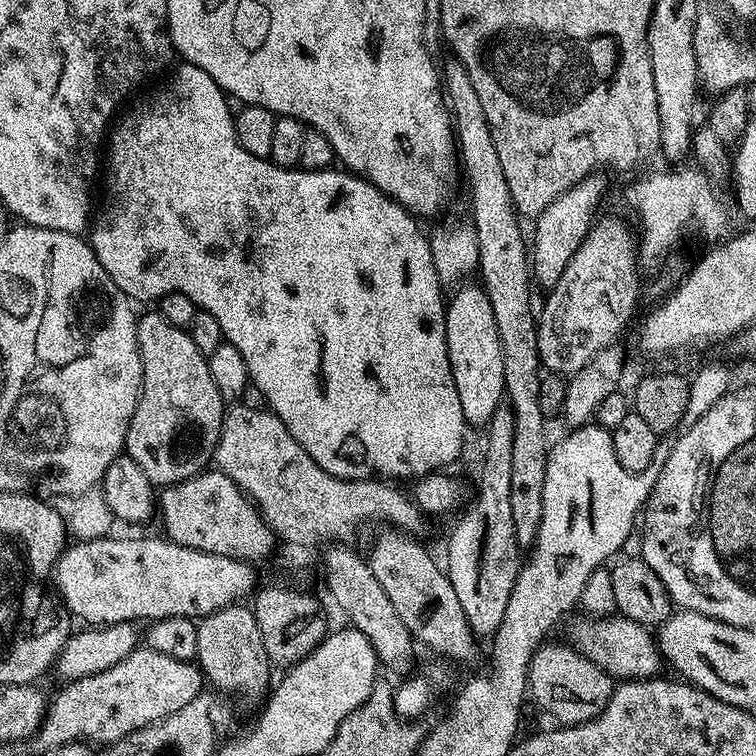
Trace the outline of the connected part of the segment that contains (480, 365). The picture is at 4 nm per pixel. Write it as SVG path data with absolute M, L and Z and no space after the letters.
M461 286L451 293L447 301L446 346L450 354L450 370L454 386L458 386L458 398L462 402L465 425L487 425L496 408L505 399L504 371L502 370L502 346L498 338L498 325L494 322L494 310L483 287Z

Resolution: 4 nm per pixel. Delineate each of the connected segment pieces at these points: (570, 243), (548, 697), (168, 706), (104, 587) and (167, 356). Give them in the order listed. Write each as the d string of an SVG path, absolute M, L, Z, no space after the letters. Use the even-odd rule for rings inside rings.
M593 174L582 178L582 182L566 190L566 194L550 202L550 206L546 206L546 210L535 217L536 229L530 232L530 276L544 290L552 289L558 282L567 263L574 257L597 219L596 207L603 202L604 191L608 188L608 180L604 176L607 175Z
M567 642L561 644L541 643L540 647L532 653L532 660L528 663L528 692L536 699L536 704L544 712L549 712L556 719L555 723L560 726L571 726L573 724L585 724L590 722L610 702L612 689L614 687L613 677L603 672L590 658L586 658L577 648L573 648Z
M137 646L110 670L65 683L63 687L53 700L51 697L40 729L31 737L30 745L36 752L51 754L63 744L80 741L96 746L120 741L131 732L148 728L182 710L186 702L205 691L206 677L195 663L166 658L158 650Z
M136 536L133 540L82 540L65 547L56 560L54 588L63 607L88 626L151 622L167 616L203 618L237 602L244 602L257 591L256 572L246 560L226 558L222 554L206 554L186 546L173 544L167 538Z
M152 310L136 321L136 333L140 343L140 357L144 381L140 387L138 406L134 410L134 418L128 427L126 454L138 466L142 466L142 474L150 478L153 486L167 486L186 482L209 467L216 455L216 444L220 441L220 431L226 411L226 401L218 394L218 386L214 386L214 378L210 378L208 357L194 346L194 338L190 338L187 330L166 322L159 311Z

